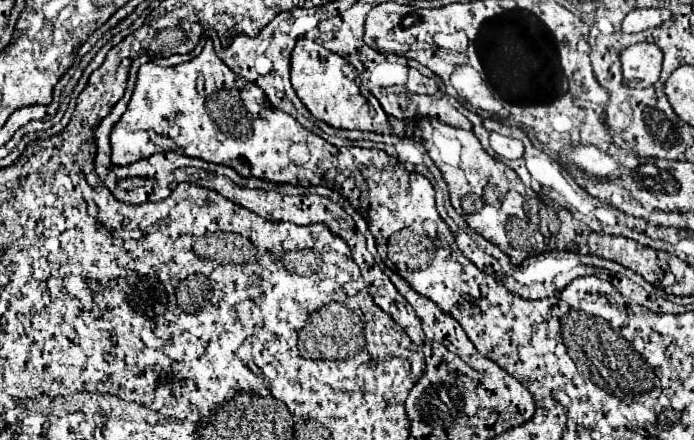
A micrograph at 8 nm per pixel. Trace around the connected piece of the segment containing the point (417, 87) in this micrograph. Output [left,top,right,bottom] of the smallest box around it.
[407,68,439,94]

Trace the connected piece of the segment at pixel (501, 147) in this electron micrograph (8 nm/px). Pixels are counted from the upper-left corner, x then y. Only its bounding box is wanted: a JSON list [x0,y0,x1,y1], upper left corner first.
[489,132,525,160]

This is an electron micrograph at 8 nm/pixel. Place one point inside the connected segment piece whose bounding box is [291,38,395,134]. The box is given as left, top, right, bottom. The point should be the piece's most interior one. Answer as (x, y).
(317, 75)

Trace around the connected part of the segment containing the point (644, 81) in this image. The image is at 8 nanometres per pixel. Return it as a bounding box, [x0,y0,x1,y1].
[623,42,663,88]

